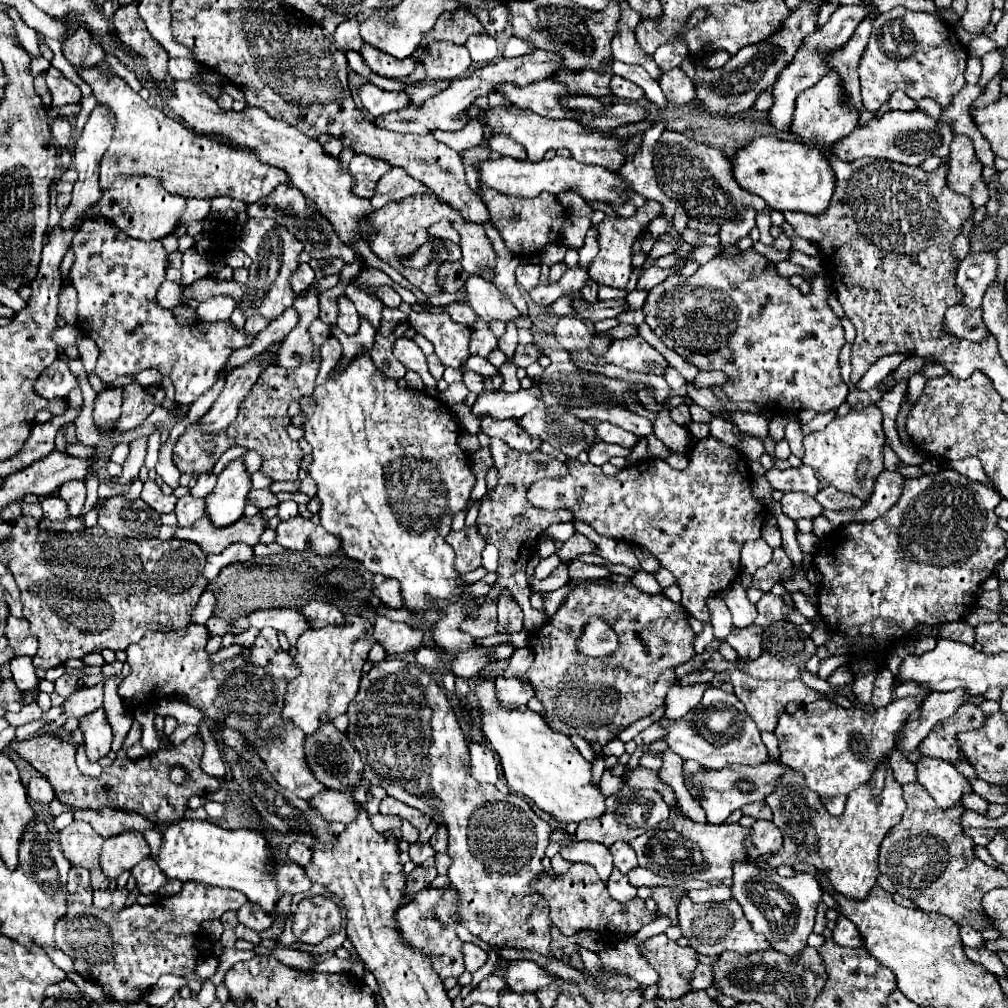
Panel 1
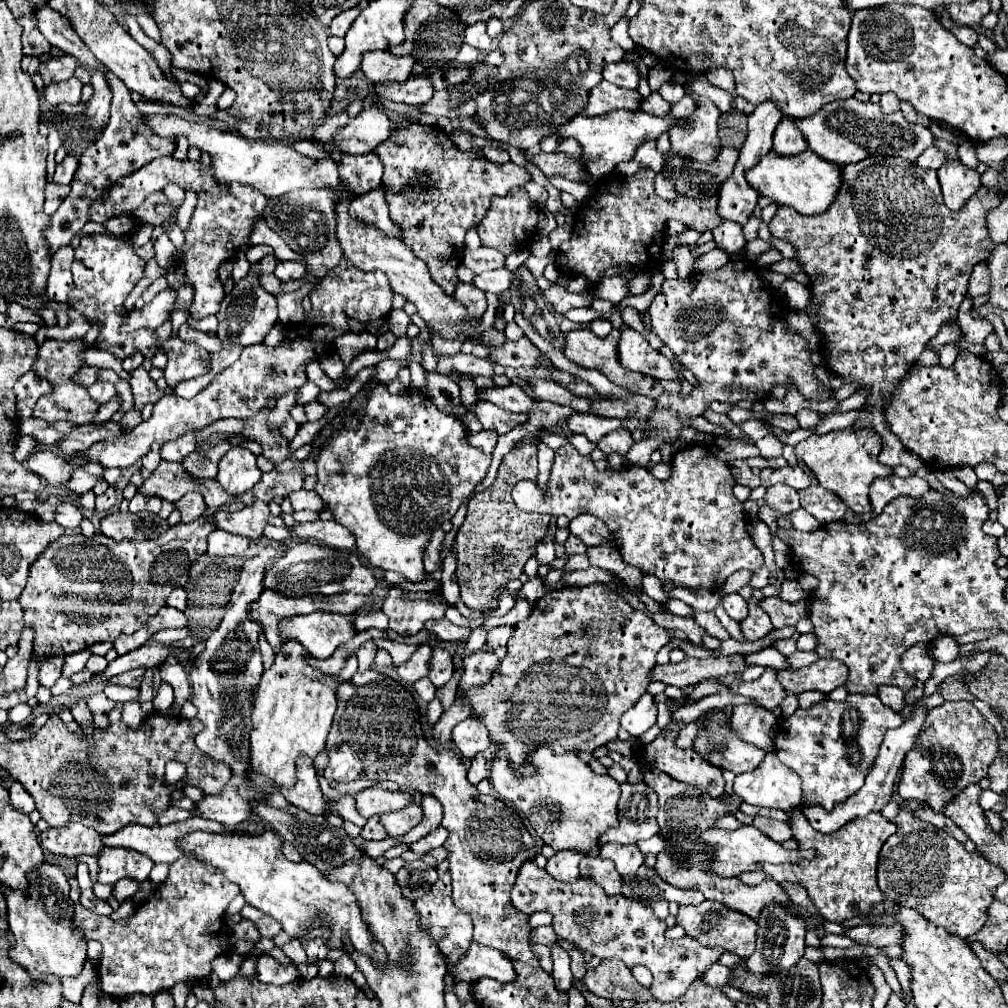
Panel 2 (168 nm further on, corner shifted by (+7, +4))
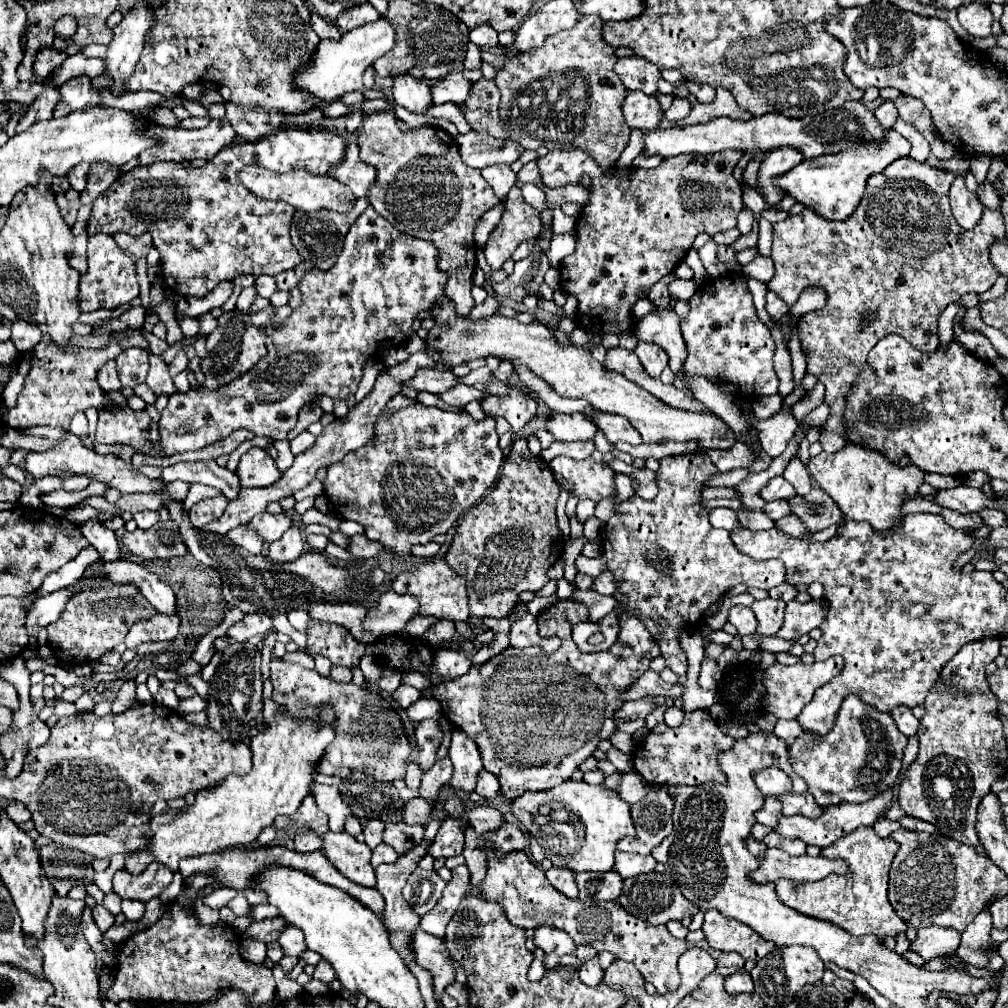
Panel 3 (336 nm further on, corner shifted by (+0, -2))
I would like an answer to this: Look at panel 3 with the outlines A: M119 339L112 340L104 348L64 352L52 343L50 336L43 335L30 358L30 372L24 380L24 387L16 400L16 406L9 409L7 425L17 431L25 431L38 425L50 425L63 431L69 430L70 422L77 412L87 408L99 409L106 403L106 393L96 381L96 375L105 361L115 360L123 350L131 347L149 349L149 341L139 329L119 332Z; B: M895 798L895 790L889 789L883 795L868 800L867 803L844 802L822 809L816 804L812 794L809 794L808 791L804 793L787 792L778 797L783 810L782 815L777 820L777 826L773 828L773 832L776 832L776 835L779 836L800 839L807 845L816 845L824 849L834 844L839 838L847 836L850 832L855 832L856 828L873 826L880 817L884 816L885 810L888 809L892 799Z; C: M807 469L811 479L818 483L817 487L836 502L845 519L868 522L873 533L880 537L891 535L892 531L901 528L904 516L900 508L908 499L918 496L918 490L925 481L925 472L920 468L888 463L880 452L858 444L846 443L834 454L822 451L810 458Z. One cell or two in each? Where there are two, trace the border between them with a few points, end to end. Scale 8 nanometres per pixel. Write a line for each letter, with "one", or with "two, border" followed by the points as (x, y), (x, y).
A: one
B: two, border (823, 809), (815, 818), (808, 818), (799, 814), (782, 815)
C: one

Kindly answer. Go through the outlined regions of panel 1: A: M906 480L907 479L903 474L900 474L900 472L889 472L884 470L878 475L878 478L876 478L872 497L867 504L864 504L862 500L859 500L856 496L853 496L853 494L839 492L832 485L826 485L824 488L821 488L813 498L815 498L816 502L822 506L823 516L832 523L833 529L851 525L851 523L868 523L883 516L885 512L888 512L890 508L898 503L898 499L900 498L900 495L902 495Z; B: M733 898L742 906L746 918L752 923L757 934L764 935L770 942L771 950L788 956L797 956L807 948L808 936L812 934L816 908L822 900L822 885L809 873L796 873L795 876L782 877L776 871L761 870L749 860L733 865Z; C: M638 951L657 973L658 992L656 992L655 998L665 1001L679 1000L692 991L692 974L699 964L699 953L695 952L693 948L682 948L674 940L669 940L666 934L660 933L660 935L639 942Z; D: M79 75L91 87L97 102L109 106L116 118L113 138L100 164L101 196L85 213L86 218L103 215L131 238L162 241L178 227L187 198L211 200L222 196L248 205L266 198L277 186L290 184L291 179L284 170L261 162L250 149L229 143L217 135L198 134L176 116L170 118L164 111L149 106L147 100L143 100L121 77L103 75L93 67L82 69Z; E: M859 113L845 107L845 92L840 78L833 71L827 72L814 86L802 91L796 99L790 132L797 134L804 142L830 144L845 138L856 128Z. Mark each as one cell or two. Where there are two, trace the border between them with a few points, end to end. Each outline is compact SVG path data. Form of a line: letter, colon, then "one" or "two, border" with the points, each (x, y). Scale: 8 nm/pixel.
A: two, border (864, 505), (856, 509), (823, 511)
B: one
C: one
D: two, border (101, 191), (120, 176), (147, 175), (155, 177), (168, 192), (183, 196), (186, 199)
E: one

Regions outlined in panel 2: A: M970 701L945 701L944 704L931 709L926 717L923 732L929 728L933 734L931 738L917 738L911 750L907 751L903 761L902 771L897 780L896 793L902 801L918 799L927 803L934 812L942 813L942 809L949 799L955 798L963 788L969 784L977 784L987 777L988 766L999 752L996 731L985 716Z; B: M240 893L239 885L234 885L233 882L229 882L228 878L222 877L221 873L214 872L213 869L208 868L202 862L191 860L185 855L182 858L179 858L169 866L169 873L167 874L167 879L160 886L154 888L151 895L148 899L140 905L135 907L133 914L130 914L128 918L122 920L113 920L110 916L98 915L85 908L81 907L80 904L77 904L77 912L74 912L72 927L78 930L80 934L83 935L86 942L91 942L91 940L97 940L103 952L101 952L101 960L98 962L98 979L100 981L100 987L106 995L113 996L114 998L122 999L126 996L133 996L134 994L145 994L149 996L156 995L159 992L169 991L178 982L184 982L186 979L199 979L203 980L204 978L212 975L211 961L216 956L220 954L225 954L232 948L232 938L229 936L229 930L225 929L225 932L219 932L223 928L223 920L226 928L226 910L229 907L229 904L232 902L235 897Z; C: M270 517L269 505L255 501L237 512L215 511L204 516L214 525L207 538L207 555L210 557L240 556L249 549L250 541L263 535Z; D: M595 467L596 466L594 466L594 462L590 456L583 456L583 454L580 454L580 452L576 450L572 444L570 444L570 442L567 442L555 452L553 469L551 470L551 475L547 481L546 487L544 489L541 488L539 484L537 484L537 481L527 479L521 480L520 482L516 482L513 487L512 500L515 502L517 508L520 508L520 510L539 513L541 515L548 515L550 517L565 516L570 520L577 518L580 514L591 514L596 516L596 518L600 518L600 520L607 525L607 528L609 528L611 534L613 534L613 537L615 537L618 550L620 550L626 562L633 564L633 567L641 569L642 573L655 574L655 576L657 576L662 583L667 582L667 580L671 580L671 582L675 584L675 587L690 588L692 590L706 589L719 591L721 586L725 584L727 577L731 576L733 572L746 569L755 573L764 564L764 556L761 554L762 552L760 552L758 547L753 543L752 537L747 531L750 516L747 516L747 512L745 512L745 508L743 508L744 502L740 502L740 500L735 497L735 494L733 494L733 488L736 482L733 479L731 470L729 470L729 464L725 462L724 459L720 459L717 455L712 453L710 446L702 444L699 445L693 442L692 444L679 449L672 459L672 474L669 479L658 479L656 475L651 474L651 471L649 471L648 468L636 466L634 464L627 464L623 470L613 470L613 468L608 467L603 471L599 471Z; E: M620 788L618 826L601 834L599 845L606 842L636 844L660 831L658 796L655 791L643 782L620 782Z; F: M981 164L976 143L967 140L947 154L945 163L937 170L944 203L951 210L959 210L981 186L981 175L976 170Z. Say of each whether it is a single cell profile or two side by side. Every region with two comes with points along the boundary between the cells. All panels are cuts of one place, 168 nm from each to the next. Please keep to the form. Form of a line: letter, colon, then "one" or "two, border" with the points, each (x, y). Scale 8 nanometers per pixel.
A: one
B: one
C: two, border (214, 529), (223, 529), (226, 532), (238, 534), (250, 540)
D: one
E: one
F: two, border (958, 148), (956, 155), (960, 160), (975, 169)

